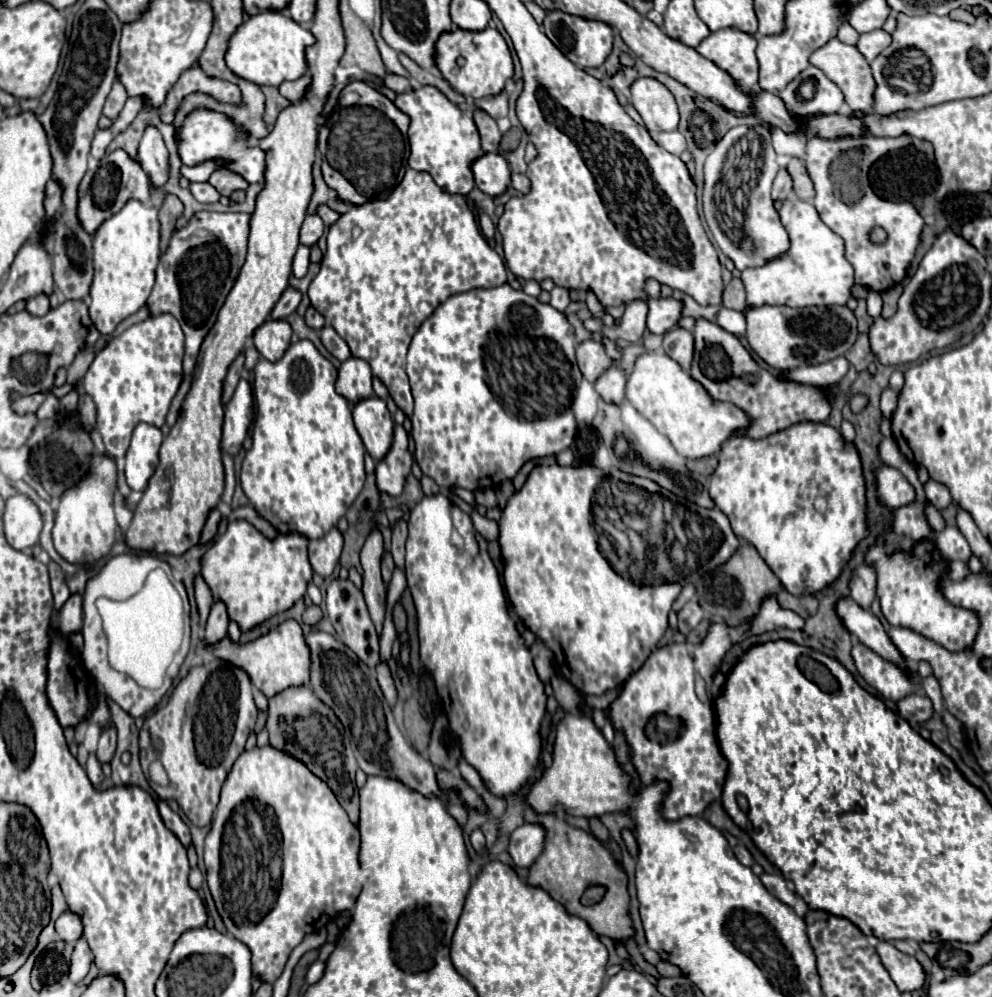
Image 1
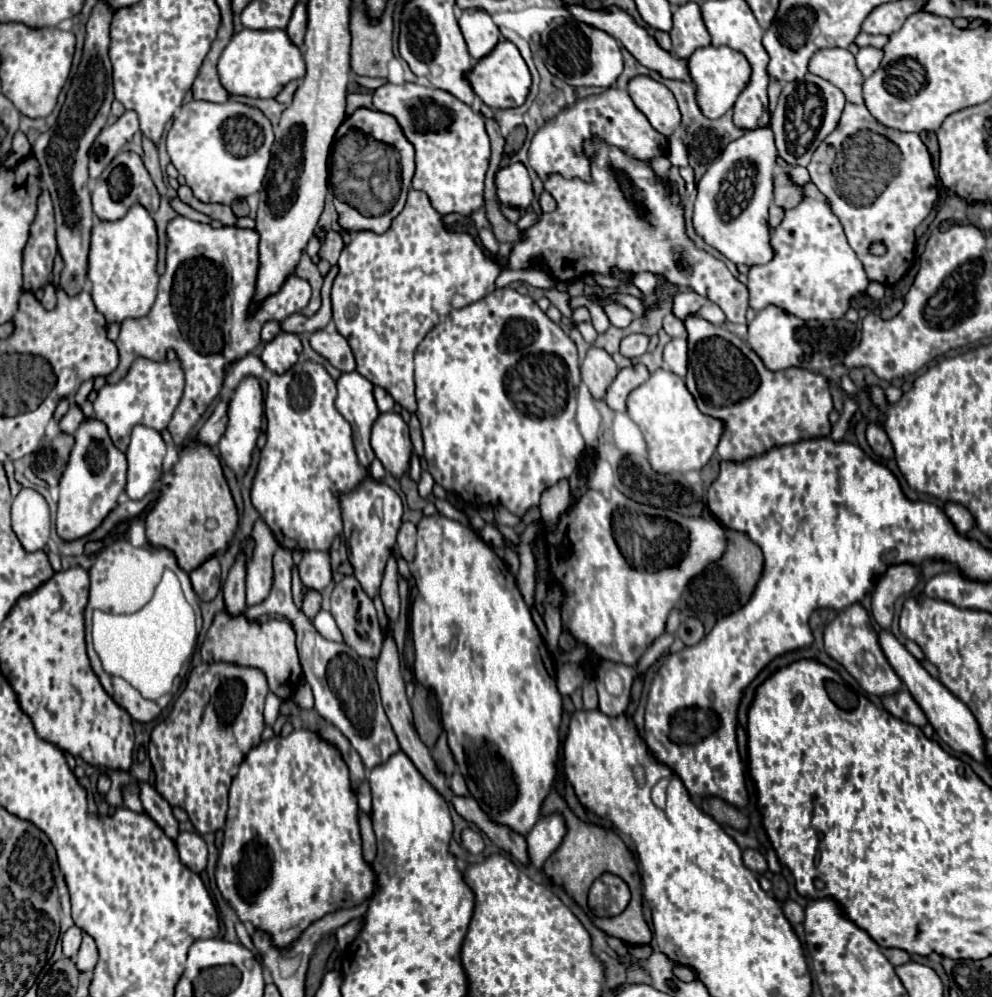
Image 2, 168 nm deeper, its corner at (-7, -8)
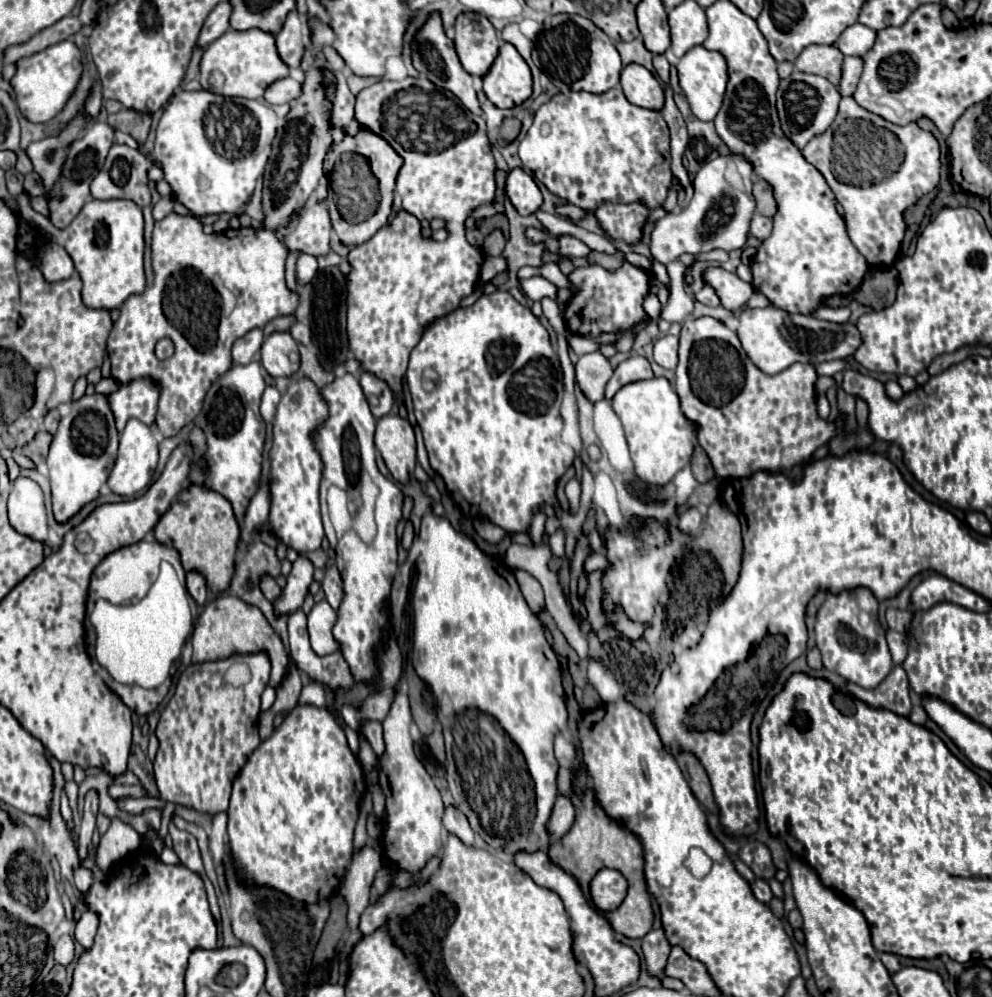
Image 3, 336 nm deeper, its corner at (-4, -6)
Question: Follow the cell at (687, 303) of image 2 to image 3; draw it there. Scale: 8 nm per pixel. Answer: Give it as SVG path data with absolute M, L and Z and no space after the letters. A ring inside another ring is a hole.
M704 286L700 292L694 292L694 300L706 304L706 306L720 306L720 300L716 298L714 290L710 286Z

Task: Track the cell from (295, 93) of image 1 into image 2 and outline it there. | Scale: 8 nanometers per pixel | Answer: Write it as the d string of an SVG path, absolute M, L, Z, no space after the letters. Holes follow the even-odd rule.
M293 80L293 82L289 82L277 96L275 96L275 100L277 102L281 102L281 104L291 104L291 100L293 100L293 94L295 94L295 88L297 88L297 82Z

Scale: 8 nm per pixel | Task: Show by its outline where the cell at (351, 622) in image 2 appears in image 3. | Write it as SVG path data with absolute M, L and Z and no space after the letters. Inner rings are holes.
M332 566L332 568L326 570L326 576L324 576L324 580L322 580L322 590L326 592L328 604L330 604L334 610L338 610L338 608L340 608L340 602L342 602L342 598L344 598L344 582L342 582L342 576L340 576L340 572L336 570L336 566Z

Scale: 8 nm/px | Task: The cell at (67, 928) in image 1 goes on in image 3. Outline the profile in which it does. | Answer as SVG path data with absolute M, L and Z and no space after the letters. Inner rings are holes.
M70 935L61 936L54 944L54 959L62 966L68 966L75 956L74 941Z

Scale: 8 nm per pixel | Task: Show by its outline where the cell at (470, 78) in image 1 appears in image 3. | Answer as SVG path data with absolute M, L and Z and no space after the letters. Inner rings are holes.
M502 44L500 52L482 76L486 98L498 108L514 108L532 94L532 74L524 58L512 44Z

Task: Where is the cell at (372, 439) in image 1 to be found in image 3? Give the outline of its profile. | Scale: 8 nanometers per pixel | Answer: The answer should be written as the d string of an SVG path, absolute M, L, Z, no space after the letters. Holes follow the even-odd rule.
M394 414L382 416L376 422L374 444L394 480L406 484L416 466L416 438L410 422Z

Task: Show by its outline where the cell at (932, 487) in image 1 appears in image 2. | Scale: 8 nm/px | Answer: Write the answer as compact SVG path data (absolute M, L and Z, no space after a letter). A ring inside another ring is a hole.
M953 502L945 504L945 514L951 518L957 532L961 532L961 534L967 534L971 528L975 528L975 518L961 504L953 504Z

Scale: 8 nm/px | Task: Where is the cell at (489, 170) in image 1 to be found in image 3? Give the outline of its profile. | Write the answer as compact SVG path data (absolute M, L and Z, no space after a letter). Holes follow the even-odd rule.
M514 168L508 172L506 178L506 196L518 210L518 214L528 216L536 212L542 204L542 194L530 174L526 174L522 168Z

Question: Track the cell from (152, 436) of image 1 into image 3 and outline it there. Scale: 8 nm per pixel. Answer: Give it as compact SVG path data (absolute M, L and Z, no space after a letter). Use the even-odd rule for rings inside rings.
M132 418L132 420L128 420L124 432L120 434L118 458L116 458L116 464L110 472L108 486L112 488L112 492L116 492L120 496L134 496L150 484L152 474L156 470L156 464L158 464L158 442L156 442L152 430L146 424L142 424L140 420Z

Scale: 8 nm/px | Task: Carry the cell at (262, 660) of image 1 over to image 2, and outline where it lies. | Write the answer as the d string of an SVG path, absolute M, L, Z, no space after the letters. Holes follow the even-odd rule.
M217 612L203 644L201 644L203 662L231 662L239 666L253 666L265 672L269 690L287 700L293 696L301 682L301 664L295 648L295 630L285 620L267 620L263 624L249 622L245 614L231 616L229 612Z

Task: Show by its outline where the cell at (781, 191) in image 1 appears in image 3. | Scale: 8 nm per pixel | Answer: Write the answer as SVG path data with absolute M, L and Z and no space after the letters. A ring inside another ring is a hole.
M754 214L750 234L756 236L756 238L760 238L760 240L764 240L764 238L768 238L770 232L772 232L772 218L762 216L762 214Z

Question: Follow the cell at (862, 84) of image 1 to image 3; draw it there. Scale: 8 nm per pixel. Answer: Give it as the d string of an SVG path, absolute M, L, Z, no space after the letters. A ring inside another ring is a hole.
M808 46L802 50L800 58L796 58L796 68L800 72L818 74L828 78L834 86L840 84L844 54L836 46Z

